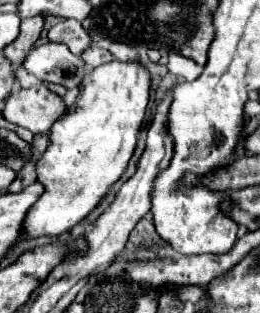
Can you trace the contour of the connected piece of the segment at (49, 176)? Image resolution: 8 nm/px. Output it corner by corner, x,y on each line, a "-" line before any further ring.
119,62
93,68
79,86
75,104
51,128
51,144
39,158
35,172
45,184
45,192
25,216
25,232
21,238
61,236
79,224
105,196
105,192
121,178
137,144
147,102
149,72
143,64

